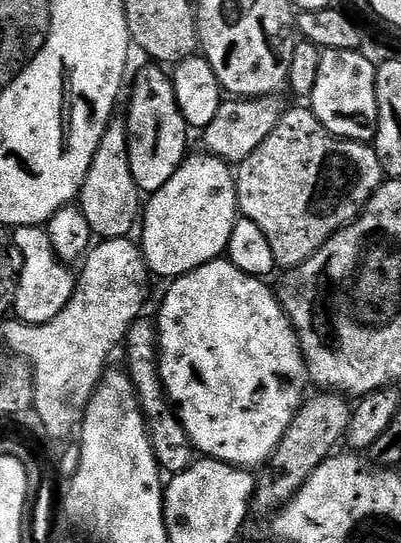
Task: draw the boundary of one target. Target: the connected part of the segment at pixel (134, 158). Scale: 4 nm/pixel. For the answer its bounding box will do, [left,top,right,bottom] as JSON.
[130,64,188,196]

